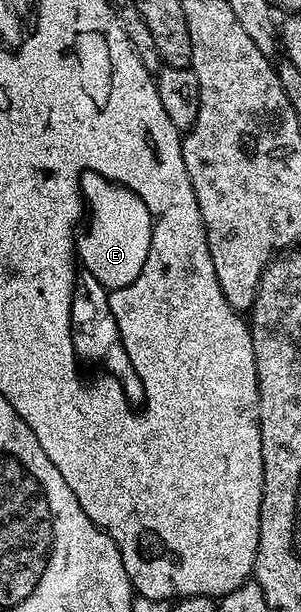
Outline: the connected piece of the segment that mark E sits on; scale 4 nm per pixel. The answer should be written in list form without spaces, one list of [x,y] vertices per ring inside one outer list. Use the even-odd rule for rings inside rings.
[[[95,171],[84,172],[83,177],[86,178],[86,195],[90,195],[94,202],[94,215],[85,220],[77,236],[77,262],[86,266],[85,274],[102,279],[102,283],[110,283],[110,287],[122,287],[122,283],[130,283],[134,275],[139,275],[144,269],[144,261],[148,261],[152,237],[148,230],[146,206],[139,195],[113,179],[105,179]],[[133,223],[134,232],[130,232]]]

